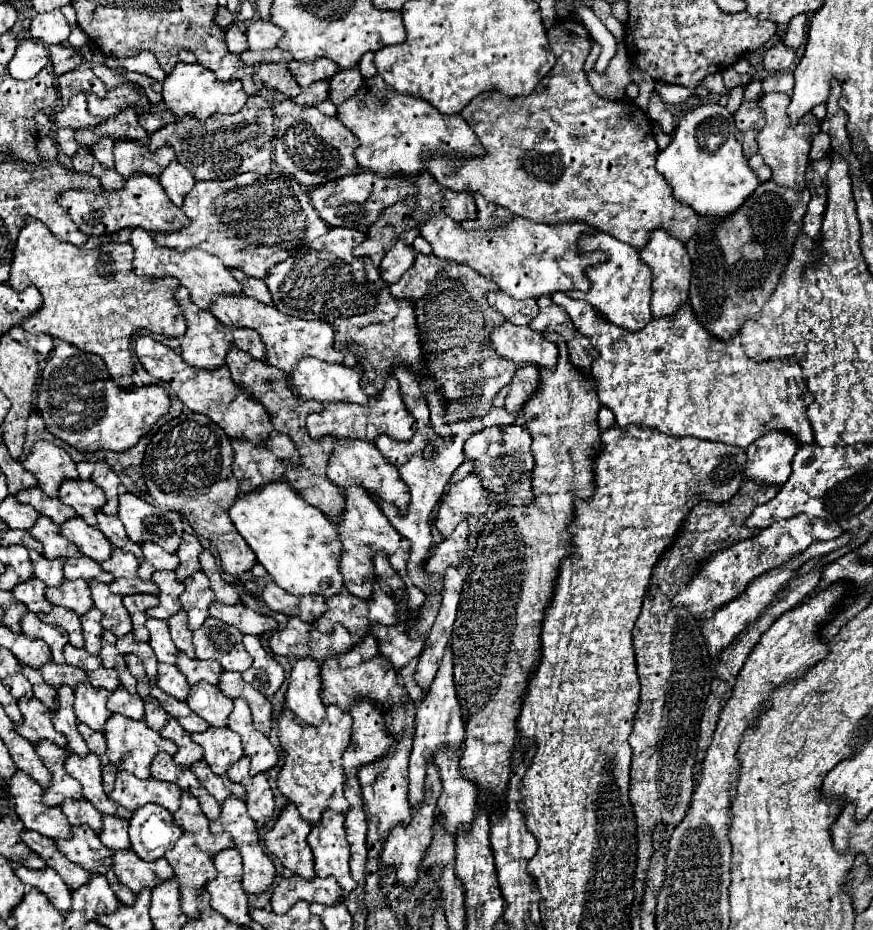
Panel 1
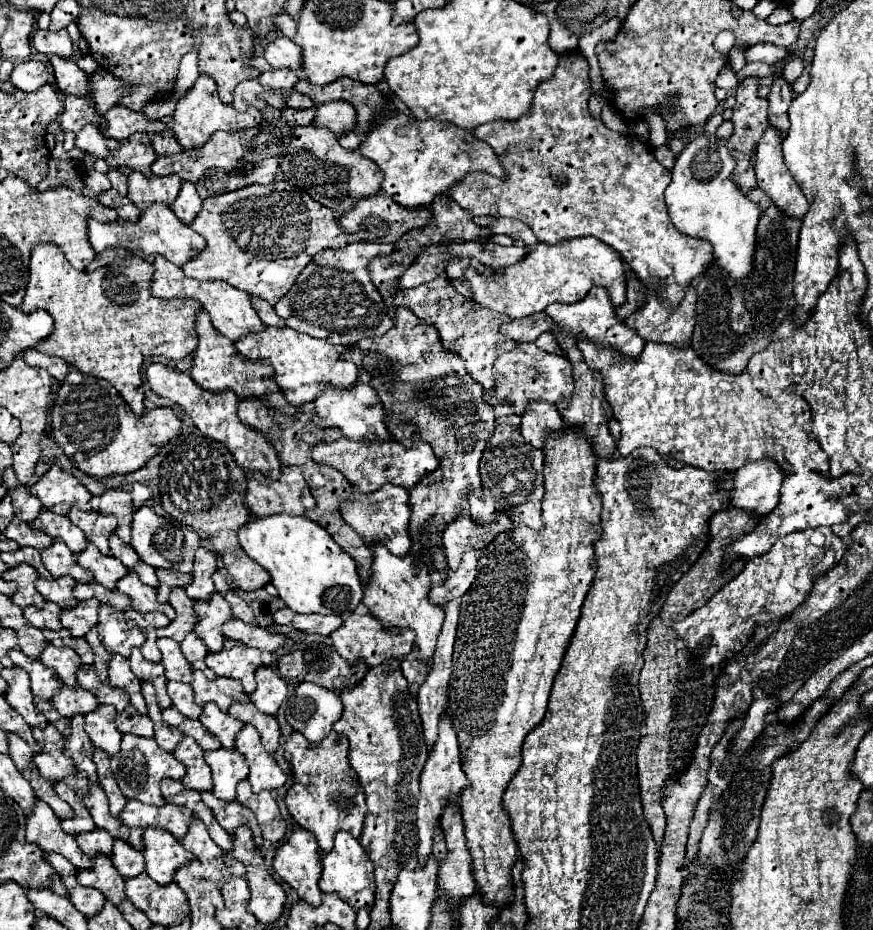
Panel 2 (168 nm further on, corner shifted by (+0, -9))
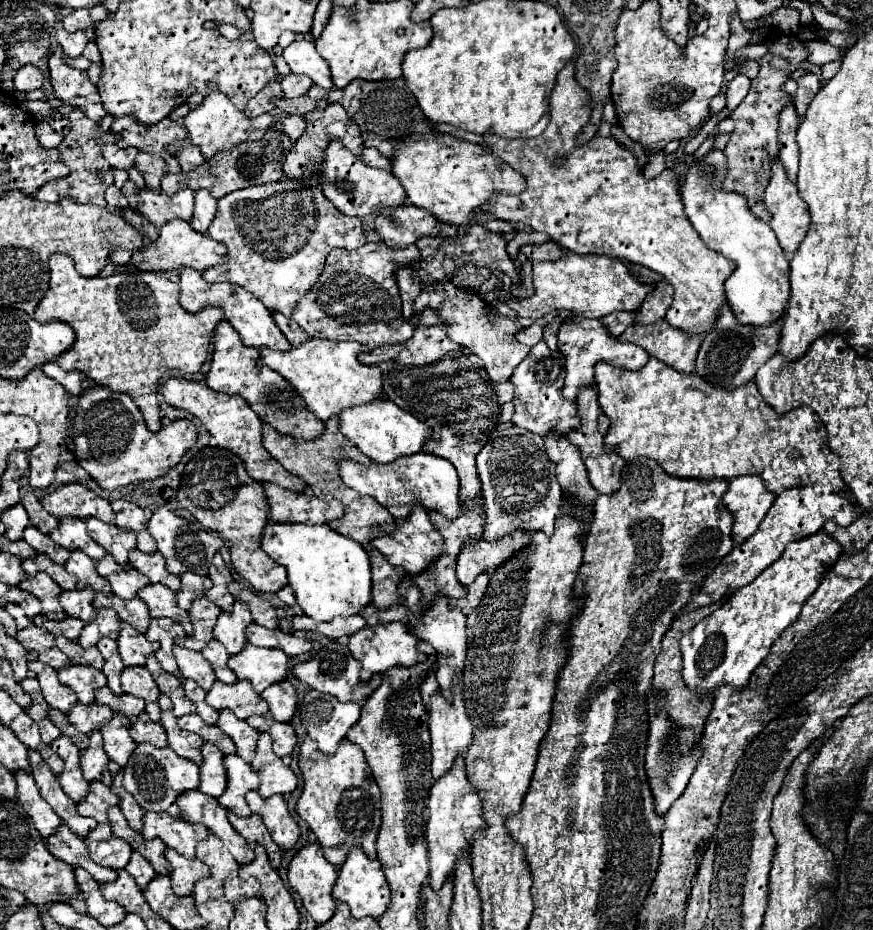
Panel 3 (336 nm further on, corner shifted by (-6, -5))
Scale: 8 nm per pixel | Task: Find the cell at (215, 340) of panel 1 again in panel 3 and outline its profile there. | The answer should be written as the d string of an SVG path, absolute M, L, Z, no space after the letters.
M225 320L215 330L213 362L205 382L211 390L223 392L223 394L239 394L241 398L245 398L251 410L265 424L273 426L279 434L287 434L299 440L315 440L325 432L325 424L305 408L305 402L299 396L299 392L279 372L273 372L269 366L265 366L261 362L259 350L247 348L241 342L239 334Z

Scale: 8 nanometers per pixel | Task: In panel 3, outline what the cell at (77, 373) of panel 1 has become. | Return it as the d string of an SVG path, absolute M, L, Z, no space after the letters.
M93 386L79 398L79 408L73 418L73 442L77 462L89 476L107 492L127 484L157 480L177 466L183 454L193 448L197 428L191 420L175 420L159 432L149 432L141 410L131 396L115 394L105 386Z

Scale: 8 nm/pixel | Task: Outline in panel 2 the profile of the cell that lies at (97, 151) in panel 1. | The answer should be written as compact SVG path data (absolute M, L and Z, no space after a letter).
M111 166L109 168L109 172L107 172L107 178L109 178L109 182L111 182L111 186L119 192L119 194L125 194L127 192L127 176L117 168L117 166Z

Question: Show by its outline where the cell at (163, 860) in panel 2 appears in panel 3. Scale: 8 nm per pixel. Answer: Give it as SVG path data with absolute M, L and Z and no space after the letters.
M167 848L165 852L169 864L171 864L171 884L173 884L173 892L177 896L191 896L193 888L199 880L209 876L209 868L207 864L203 864L201 860L185 860L183 856L177 856L177 852L173 852L171 848Z

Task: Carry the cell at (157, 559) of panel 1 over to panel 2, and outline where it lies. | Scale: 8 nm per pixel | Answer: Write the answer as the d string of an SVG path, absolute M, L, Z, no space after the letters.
M157 570L159 586L157 586L157 600L167 602L167 592L171 586L187 586L191 582L191 574L179 574L179 572L167 572Z

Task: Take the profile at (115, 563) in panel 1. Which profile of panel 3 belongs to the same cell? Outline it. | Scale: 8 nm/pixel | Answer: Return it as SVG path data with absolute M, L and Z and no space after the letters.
M151 584L139 592L139 598L149 606L153 618L171 618L173 622L179 622L187 634L193 636L191 618L185 610L177 608L177 596L173 590L163 584Z

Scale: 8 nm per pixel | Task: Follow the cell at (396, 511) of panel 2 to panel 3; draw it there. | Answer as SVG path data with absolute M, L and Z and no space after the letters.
M415 508L407 520L397 520L397 528L393 534L381 534L371 544L389 560L389 564L405 568L405 572L411 576L425 572L433 564L433 560L437 560L445 550L441 534L429 520L429 514L421 508Z

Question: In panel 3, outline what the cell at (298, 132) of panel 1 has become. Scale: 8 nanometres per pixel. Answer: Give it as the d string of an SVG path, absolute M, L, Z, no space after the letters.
M333 140L333 144L329 144L329 148L325 150L323 174L319 178L325 198L333 202L333 206L347 216L369 216L383 208L403 206L407 200L405 190L391 172L363 164L361 158L353 156L339 140Z

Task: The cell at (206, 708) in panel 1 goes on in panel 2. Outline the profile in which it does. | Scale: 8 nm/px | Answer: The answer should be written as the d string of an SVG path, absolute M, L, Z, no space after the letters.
M207 702L203 706L203 714L199 716L199 720L203 722L205 728L209 728L211 734L215 734L221 742L221 746L225 748L231 748L235 746L235 736L239 732L239 728L243 728L243 722L239 718L233 718L231 714L227 712L221 712L217 704L211 704Z

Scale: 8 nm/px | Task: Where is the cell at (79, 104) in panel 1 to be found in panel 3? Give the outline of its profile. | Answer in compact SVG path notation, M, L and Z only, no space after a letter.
M107 144L105 146L105 160L119 170L129 170L135 166L135 156L137 156L137 148L127 148L121 150L115 144Z

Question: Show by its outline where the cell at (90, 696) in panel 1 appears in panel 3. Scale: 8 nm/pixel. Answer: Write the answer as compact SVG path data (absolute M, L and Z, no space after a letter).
M115 714L113 720L109 724L105 724L105 728L101 728L103 742L105 742L103 748L105 748L107 756L123 768L129 762L129 756L133 754L133 750L137 748L137 744L129 736L129 726L131 726L131 722L127 716Z

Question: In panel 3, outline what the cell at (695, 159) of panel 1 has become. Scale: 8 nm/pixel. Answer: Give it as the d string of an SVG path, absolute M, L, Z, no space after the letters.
M711 150L703 160L689 168L681 188L685 214L707 248L721 252L725 258L737 264L735 272L725 282L727 304L733 308L737 324L769 326L775 324L787 308L791 294L789 258L779 246L773 230L765 222L755 220L755 216L749 212L747 200L741 194L725 192L721 188L725 172L727 164L721 150Z

